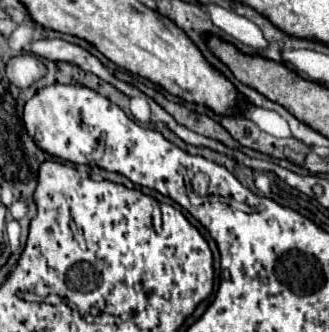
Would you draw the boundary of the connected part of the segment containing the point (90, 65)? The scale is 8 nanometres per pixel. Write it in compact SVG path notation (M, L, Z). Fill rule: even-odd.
M35 40L35 42L29 44L27 50L31 54L35 54L35 56L41 56L41 58L47 58L47 60L53 60L53 62L69 62L69 64L75 64L81 70L91 72L91 74L99 76L101 80L113 84L117 90L121 90L129 98L141 96L141 92L135 86L129 86L129 84L117 80L113 74L109 74L109 70L93 54L89 54L87 50L83 50L81 46L69 44L65 40Z

